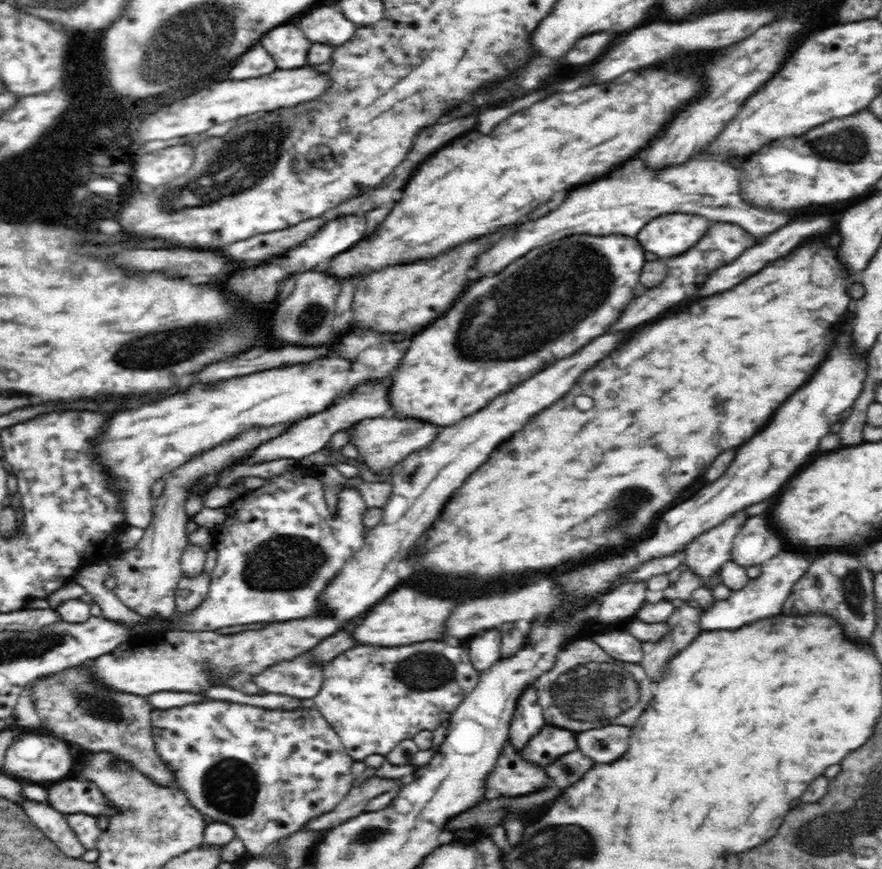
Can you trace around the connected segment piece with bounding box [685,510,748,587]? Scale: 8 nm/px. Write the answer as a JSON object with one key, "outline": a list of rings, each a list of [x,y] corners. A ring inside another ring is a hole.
{"outline":[[[744,510],[718,524],[712,531],[697,536],[685,550],[685,563],[702,579],[703,586],[715,582],[718,572],[731,560],[734,537],[746,522]]]}

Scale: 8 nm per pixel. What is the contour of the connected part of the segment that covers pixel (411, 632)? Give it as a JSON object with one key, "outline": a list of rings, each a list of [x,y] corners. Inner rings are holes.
{"outline":[[[400,588],[396,592],[382,599],[380,604],[376,604],[366,620],[354,628],[354,636],[358,644],[378,644],[378,646],[404,646],[404,644],[414,644],[422,640],[442,640],[444,630],[446,630],[446,620],[454,612],[456,602],[436,598],[436,596],[426,596],[420,590],[414,588]]]}

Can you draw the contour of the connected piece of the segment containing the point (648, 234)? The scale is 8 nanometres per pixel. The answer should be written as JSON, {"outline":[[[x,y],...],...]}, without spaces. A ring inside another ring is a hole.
{"outline":[[[666,214],[650,220],[636,236],[644,250],[654,252],[658,258],[670,258],[690,250],[710,228],[704,216]]]}

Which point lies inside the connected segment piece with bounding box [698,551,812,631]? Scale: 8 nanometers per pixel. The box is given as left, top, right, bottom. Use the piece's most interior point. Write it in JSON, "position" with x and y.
{"position":[762,597]}

